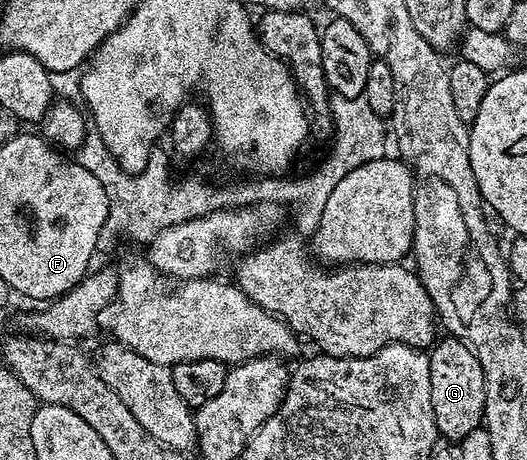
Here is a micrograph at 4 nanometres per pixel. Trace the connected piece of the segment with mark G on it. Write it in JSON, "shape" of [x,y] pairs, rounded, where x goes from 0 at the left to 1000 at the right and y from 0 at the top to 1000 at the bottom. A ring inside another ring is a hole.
{"shape":[[[846,728],[844,739],[831,737],[814,765],[814,793],[818,796],[818,891],[825,909],[831,941],[846,959],[875,957],[894,943],[903,930],[915,928],[920,911],[920,824],[917,796],[909,796],[909,778],[875,739]]]}

